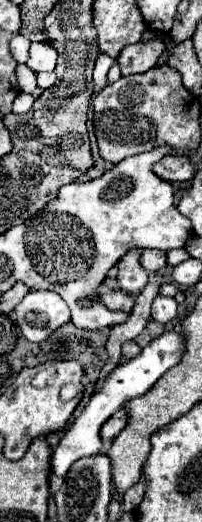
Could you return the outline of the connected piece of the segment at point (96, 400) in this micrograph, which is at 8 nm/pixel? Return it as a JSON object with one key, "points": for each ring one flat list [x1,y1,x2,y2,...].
{"points":[[167,331,167,333,163,333,159,339,153,339,153,341,141,351,141,355,137,355,137,357,131,359,131,361,127,361,125,365,119,365,119,367,107,377,107,381,103,383,103,387,89,399,89,403,87,403,87,407,81,411,81,415,67,427,63,439,59,441,57,449,55,449,53,455,51,455,51,473,57,475,57,477,65,477,67,471,71,469,71,465,73,465,77,459,97,455,97,453,101,451,99,427,101,427,117,409,121,409,125,401,147,393,147,391,155,385,155,381,157,381,169,367,173,367,173,365,179,361,183,349,185,349,185,345,183,345,181,333,177,333,177,331]]}

